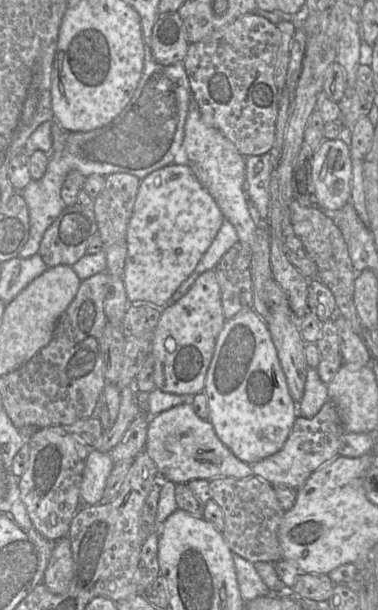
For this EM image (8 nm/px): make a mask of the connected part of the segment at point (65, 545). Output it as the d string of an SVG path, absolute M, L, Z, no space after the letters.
M68 536L55 541L43 582L53 594L65 593L73 577L73 557Z

